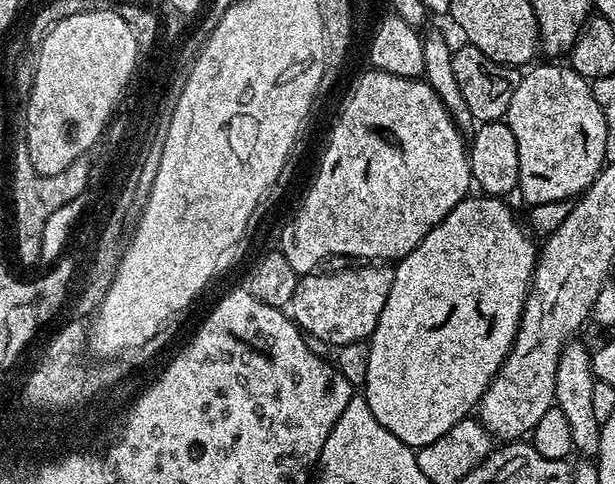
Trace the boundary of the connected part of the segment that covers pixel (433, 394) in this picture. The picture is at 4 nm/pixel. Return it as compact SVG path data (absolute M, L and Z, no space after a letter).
M465 197L441 223L434 225L434 229L430 229L426 233L426 237L422 237L420 244L406 258L395 264L394 281L390 285L390 297L386 297L382 317L378 317L378 325L367 340L370 349L370 365L366 369L362 398L370 405L370 413L374 413L374 421L378 421L378 425L390 429L390 433L394 433L394 437L398 437L398 441L402 441L413 449L419 449L438 441L438 437L445 435L454 424L466 418L471 412L468 411L471 407L473 410L479 404L480 398L484 396L484 390L492 384L492 378L500 372L504 359L516 341L520 318L524 312L524 302L528 296L528 288L532 285L532 272L536 270L537 244L532 244L531 237L520 228L515 213L504 204L507 202L500 197L472 198Z

